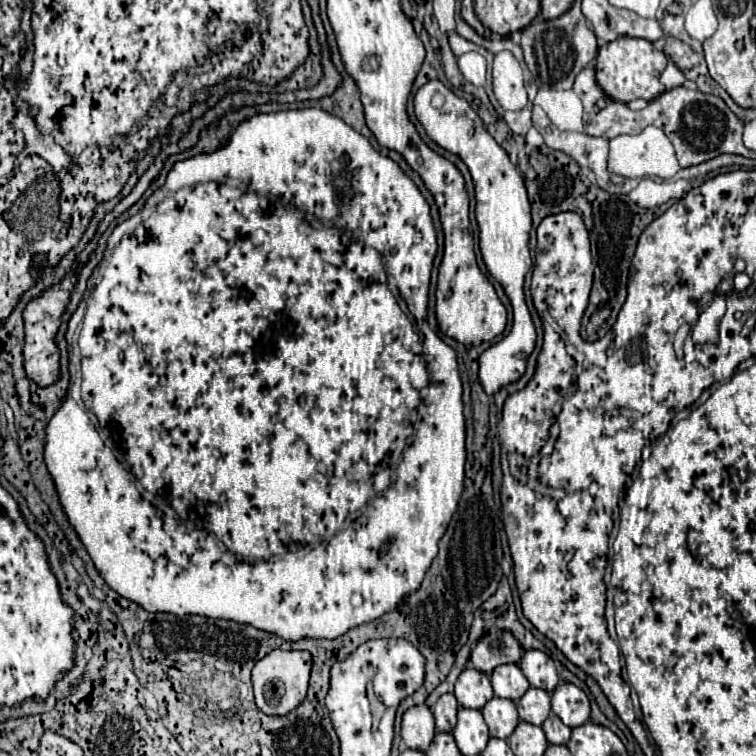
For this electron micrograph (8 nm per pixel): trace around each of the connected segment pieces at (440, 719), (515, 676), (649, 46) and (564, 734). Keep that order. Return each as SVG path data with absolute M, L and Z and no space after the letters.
M444 694L434 706L432 714L436 718L436 730L438 732L452 732L456 726L456 714L458 714L458 702L454 694Z
M510 664L510 666L498 666L498 670L494 670L494 674L490 676L494 694L498 698L506 698L512 702L518 702L524 692L530 688L526 676L522 674L522 670L518 668L518 664Z
M620 36L614 42L608 42L600 48L596 58L596 80L606 96L610 96L616 102L630 102L636 98L654 100L664 92L664 86L660 84L660 74L664 72L668 60L666 54L656 50L652 42L642 38L628 38Z
M550 714L546 718L546 722L542 724L542 730L550 744L568 744L570 740L570 728L564 726L556 714Z

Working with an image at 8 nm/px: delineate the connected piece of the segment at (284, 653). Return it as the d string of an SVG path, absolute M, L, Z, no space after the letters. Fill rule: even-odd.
M272 650L262 658L252 670L252 684L254 684L254 698L256 706L266 716L286 716L294 708L298 708L306 694L308 694L308 678L310 678L312 658L308 652L296 650Z

